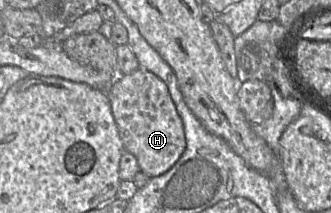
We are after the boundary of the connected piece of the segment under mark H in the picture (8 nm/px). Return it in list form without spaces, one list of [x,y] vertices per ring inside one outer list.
[[[137,69],[130,74],[119,74],[106,93],[124,149],[137,158],[140,170],[151,178],[168,171],[184,152],[186,139],[182,119],[172,101],[167,85],[153,73]]]

